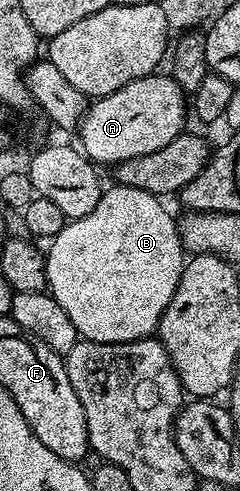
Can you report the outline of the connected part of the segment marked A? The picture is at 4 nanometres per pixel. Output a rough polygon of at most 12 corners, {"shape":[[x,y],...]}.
{"shape":[[139,77],[87,106],[79,148],[97,166],[185,132],[186,94]]}

